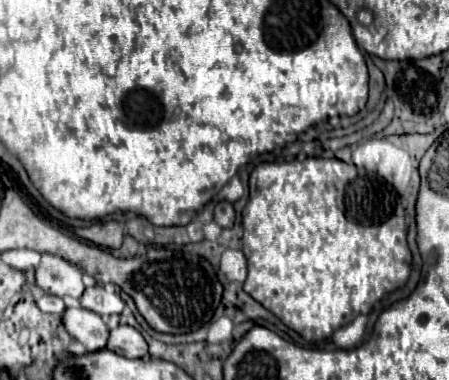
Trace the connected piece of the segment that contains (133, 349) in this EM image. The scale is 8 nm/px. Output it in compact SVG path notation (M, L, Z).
M120 324L110 330L106 348L126 358L144 358L148 354L148 344L144 342L142 334L128 324Z

